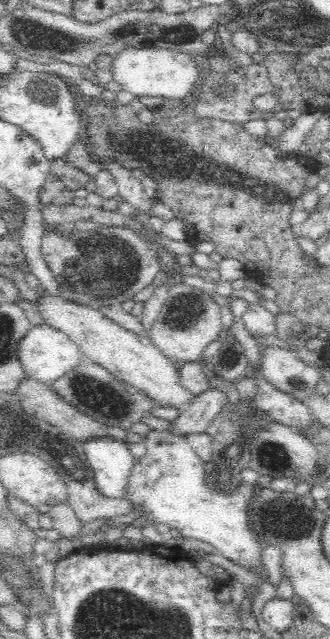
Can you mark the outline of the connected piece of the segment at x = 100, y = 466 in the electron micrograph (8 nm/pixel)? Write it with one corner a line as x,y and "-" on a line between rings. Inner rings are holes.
97,434
84,439
82,448
92,466
97,488
108,497
121,497
134,463
128,442

